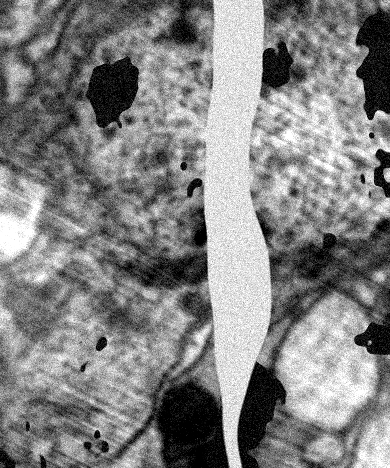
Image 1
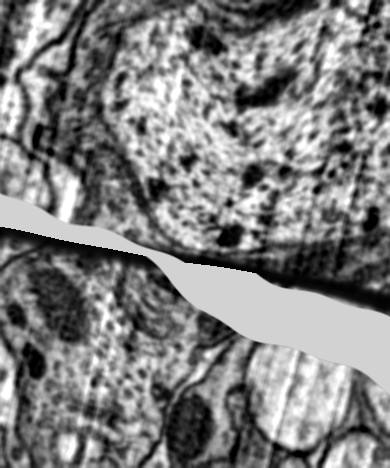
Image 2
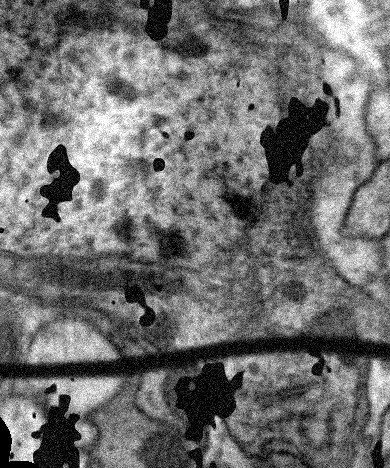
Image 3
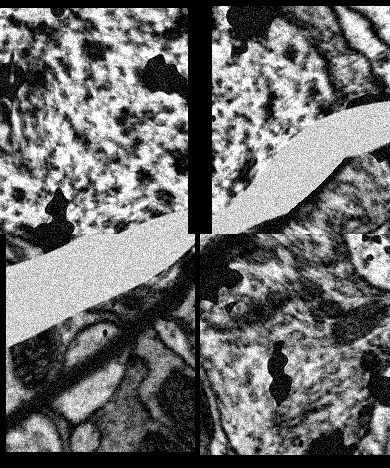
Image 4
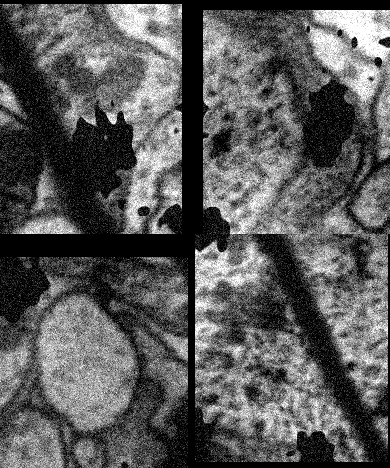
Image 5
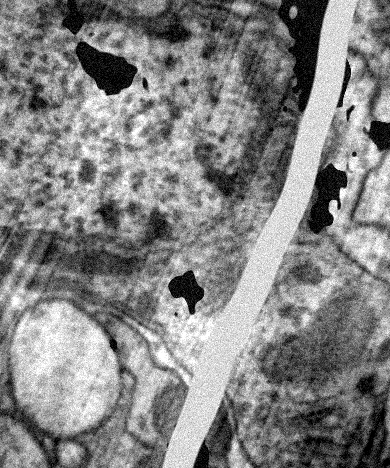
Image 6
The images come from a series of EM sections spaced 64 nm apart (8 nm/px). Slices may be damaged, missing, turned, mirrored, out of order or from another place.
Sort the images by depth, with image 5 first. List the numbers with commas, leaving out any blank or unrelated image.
5, 4, 1, 2, 3, 6

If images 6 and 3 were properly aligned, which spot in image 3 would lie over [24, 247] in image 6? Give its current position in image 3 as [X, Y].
[32, 269]

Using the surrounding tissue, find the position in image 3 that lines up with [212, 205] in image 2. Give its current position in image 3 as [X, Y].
[182, 207]

